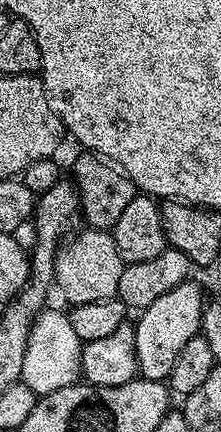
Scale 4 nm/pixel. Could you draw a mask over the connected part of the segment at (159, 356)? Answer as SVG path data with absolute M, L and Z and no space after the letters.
M194 279L186 280L181 286L173 286L169 294L161 294L153 306L142 309L138 313L139 321L134 321L136 340L136 366L138 375L145 380L166 381L173 370L173 362L177 362L177 354L189 338L200 335L201 310L205 303L205 295L195 285Z

